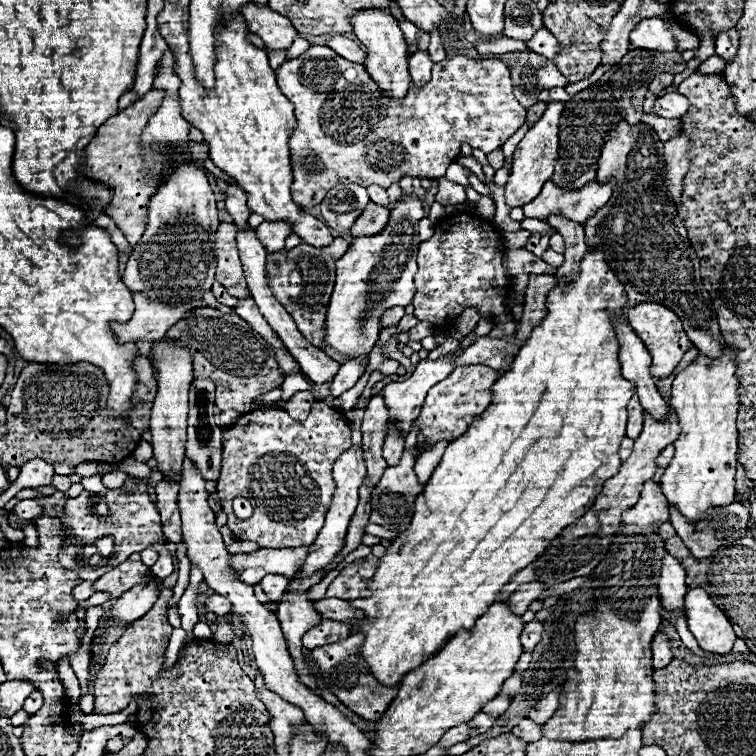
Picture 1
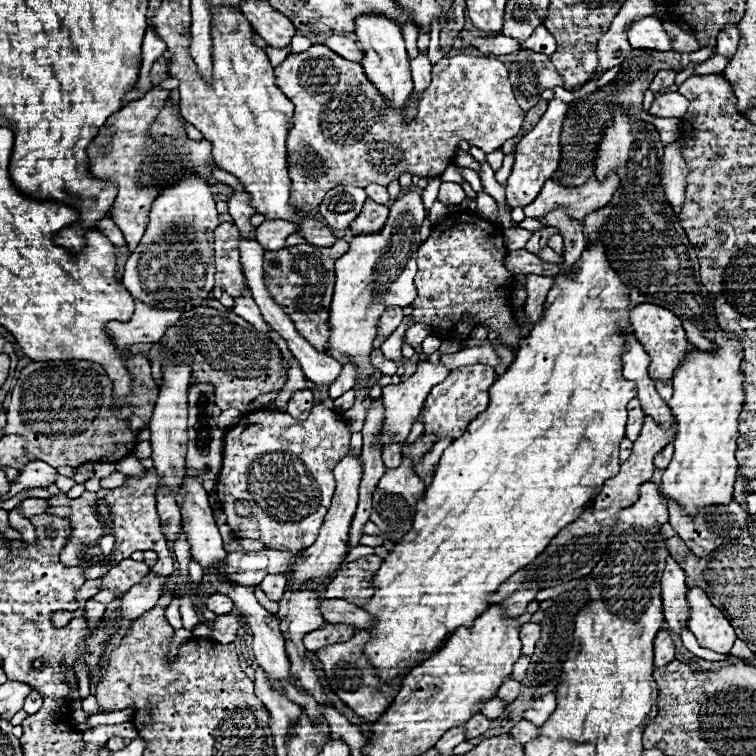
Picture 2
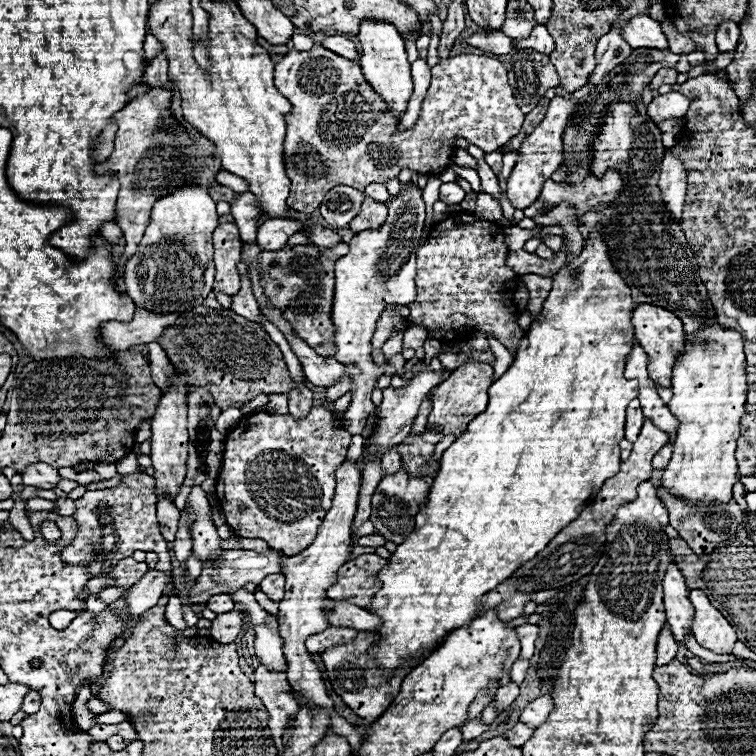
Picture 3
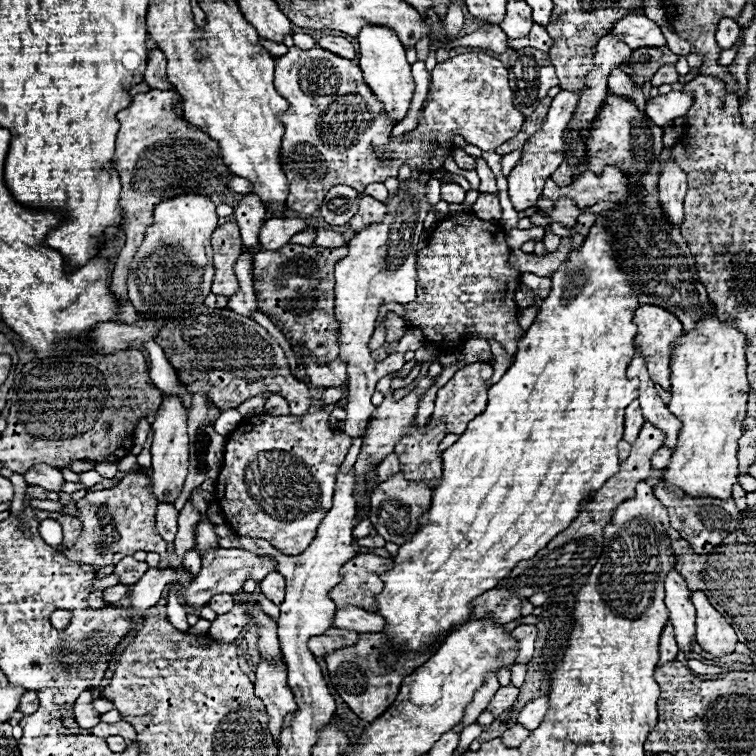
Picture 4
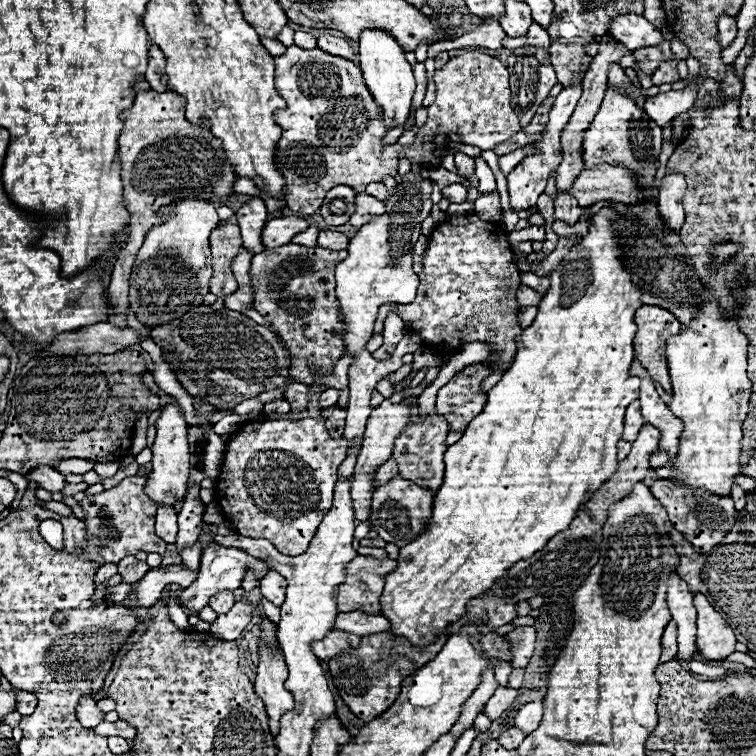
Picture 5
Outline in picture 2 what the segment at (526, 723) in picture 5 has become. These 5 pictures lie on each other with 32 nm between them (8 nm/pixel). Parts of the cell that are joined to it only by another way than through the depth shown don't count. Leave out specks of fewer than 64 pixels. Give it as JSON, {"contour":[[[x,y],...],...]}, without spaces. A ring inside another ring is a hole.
{"contour":[[[550,692],[550,694],[534,700],[534,704],[524,712],[522,718],[536,726],[542,726],[548,720],[548,716],[554,712],[554,708],[556,708],[556,698],[554,698],[554,692]]]}

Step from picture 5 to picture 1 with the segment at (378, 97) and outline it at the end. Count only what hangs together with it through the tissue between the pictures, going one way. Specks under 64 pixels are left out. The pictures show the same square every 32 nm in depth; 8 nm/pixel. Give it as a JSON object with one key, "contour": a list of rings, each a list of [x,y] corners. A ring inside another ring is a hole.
{"contour":[[[362,10],[352,16],[354,24],[354,34],[366,46],[366,72],[370,78],[380,86],[382,92],[386,92],[392,100],[400,102],[410,90],[410,72],[408,72],[408,52],[406,52],[406,42],[402,36],[402,30],[398,22],[384,10]]]}

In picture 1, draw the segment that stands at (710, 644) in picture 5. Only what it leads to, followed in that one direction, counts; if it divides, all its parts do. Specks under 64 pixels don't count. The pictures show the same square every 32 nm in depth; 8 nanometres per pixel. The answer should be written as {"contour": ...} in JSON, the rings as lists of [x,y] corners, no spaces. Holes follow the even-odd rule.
{"contour":[[[690,588],[686,594],[686,614],[688,614],[688,628],[698,640],[700,648],[728,654],[736,640],[732,624],[722,614],[718,606],[710,600],[710,596],[702,588]]]}

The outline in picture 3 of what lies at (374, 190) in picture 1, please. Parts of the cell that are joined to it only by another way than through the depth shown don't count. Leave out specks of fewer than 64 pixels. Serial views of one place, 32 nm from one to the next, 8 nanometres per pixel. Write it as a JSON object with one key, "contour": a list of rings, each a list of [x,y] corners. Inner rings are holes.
{"contour":[[[372,184],[370,188],[364,190],[364,194],[370,196],[370,198],[376,198],[378,202],[386,202],[390,198],[390,194],[388,194],[388,190],[386,190],[384,184]]]}

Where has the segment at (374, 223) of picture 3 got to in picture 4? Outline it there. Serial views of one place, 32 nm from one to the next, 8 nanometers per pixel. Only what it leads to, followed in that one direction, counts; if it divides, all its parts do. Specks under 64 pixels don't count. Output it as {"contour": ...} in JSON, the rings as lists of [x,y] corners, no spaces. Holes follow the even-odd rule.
{"contour":[[[362,194],[358,200],[358,212],[352,216],[350,226],[354,232],[362,230],[366,224],[376,224],[378,220],[382,220],[382,216],[386,214],[386,206],[384,202],[374,200],[372,196]]]}

